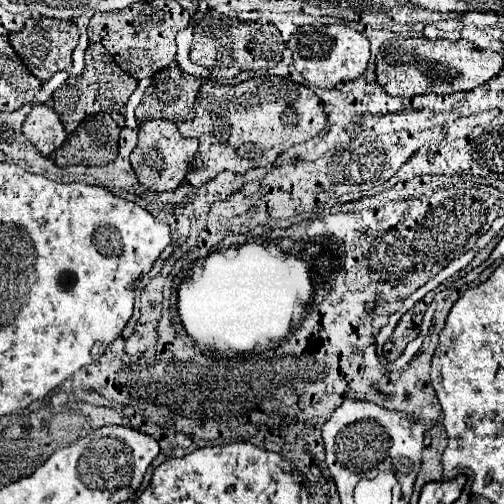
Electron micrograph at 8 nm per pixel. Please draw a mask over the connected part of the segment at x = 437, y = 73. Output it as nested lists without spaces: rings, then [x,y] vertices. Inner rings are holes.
[[[391,40],[381,46],[375,58],[377,84],[389,96],[399,98],[411,98],[417,94],[453,94],[461,90],[473,90],[475,86],[497,76],[501,66],[501,54],[493,50],[481,50],[467,40]]]

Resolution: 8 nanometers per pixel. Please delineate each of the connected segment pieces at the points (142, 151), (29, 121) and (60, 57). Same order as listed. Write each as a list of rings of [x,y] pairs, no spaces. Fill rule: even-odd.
[[[149,120],[139,124],[139,144],[131,152],[131,166],[139,178],[139,182],[153,190],[165,192],[175,190],[185,176],[193,170],[193,156],[197,152],[197,140],[183,138],[177,132],[177,124],[171,120]]]
[[[33,104],[31,112],[25,118],[23,134],[29,142],[33,142],[43,156],[51,156],[55,148],[59,148],[67,132],[59,120],[59,116],[53,112],[47,104]]]
[[[27,18],[21,30],[9,34],[9,42],[21,56],[23,64],[41,82],[49,80],[55,72],[67,70],[71,66],[71,52],[77,46],[77,40],[79,40],[77,26],[71,20],[55,20],[55,18]]]

